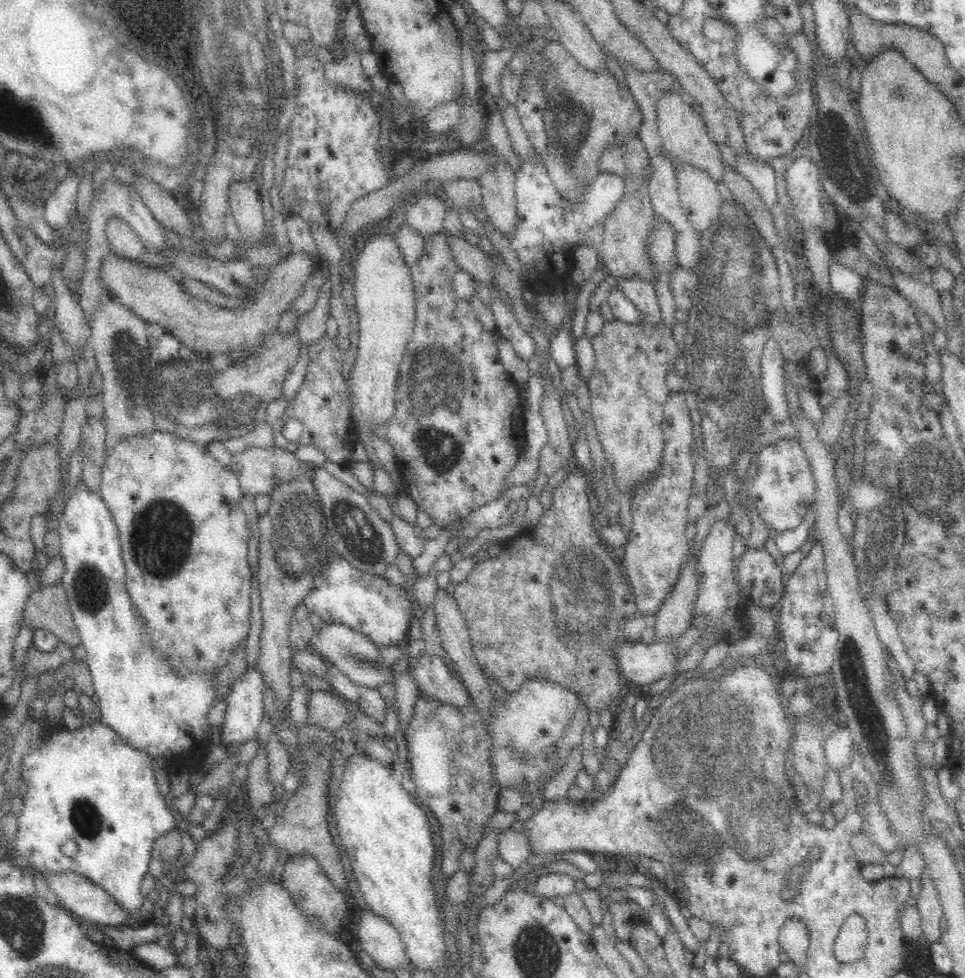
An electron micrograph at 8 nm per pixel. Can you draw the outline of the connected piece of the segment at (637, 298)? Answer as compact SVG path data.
M632 274L632 276L617 282L617 286L624 291L632 304L642 313L646 323L656 325L662 322L659 300L650 279Z

